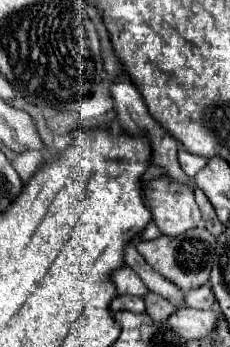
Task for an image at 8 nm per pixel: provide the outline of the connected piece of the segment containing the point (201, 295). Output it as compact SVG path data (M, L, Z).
M200 286L192 292L186 292L184 296L184 306L188 308L198 308L198 310L208 310L214 306L214 294L210 286Z

